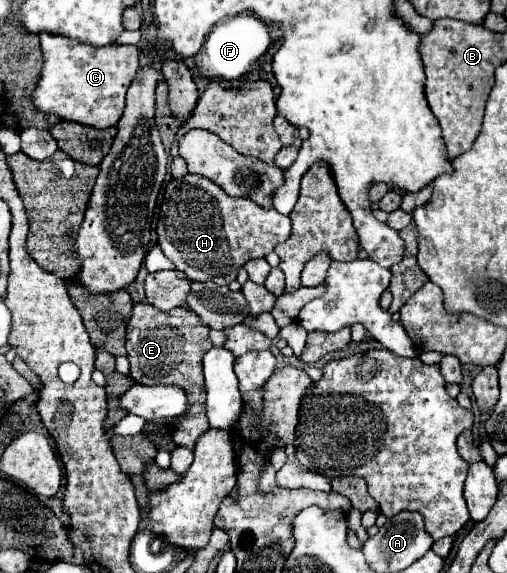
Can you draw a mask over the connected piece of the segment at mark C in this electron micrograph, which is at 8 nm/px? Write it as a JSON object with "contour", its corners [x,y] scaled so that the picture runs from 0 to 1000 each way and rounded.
{"contour":[[[81,56],[77,66],[89,112],[77,150],[65,161],[69,185],[81,195],[112,199],[124,209],[156,213],[195,227],[227,220],[247,188],[250,154],[274,122],[270,80],[227,77],[191,84],[156,70],[136,70],[128,63],[97,63],[97,56]]]}

